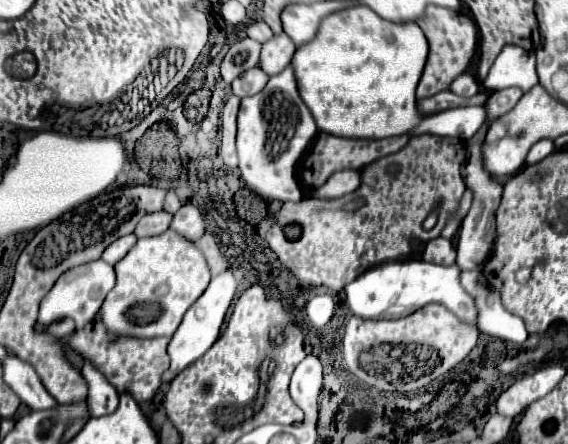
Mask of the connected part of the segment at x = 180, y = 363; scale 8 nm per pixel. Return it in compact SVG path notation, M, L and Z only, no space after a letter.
M225 271L217 277L213 277L209 287L205 289L205 293L185 313L181 325L177 327L177 331L173 333L173 337L169 341L169 357L171 357L171 367L169 369L173 373L183 371L189 363L197 361L217 341L217 337L221 333L221 325L223 325L225 315L227 315L227 309L231 307L231 301L235 297L235 287L237 287L237 283L235 283L235 277L233 277L231 271Z

